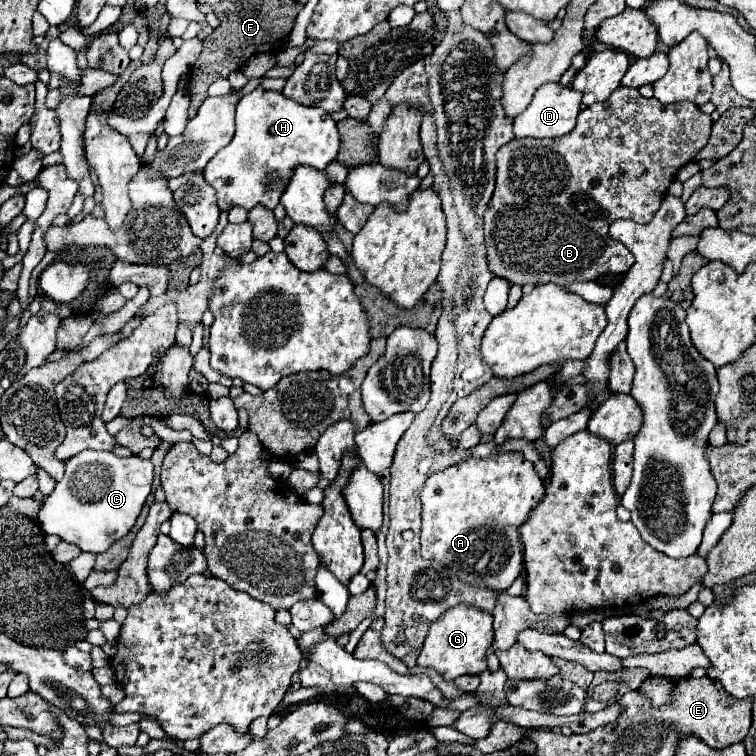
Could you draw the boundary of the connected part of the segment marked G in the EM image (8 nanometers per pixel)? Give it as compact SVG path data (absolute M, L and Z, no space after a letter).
M458 604L432 624L418 656L418 666L436 670L444 680L454 680L464 674L482 674L486 670L486 650L492 640L492 614L474 606Z

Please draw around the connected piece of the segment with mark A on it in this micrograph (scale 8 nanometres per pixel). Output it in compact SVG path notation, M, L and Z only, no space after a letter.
M506 452L506 454L498 454L496 458L486 458L486 460L476 460L476 458L470 458L466 462L460 462L456 466L450 466L438 474L432 474L426 484L424 484L424 490L422 490L422 558L424 560L438 560L438 562L444 562L444 566L452 566L458 574L458 578L464 582L464 584L478 584L478 586L484 586L484 588L490 588L494 592L500 592L500 590L506 590L522 572L522 542L520 542L520 532L518 528L524 524L524 520L528 518L530 510L542 500L544 496L544 482L538 478L538 474L534 472L534 466L532 462L524 460L520 452Z

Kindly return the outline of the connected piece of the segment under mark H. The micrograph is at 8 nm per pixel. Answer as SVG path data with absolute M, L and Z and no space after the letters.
M258 86L236 106L236 132L232 142L224 146L202 172L208 184L216 190L218 208L222 212L232 210L234 206L250 210L256 204L274 210L296 164L324 170L336 158L338 148L340 138L336 122L328 112L296 104L276 90L264 90Z

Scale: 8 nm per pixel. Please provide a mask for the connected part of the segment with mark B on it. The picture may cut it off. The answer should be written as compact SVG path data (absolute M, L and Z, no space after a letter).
M618 86L608 100L584 108L578 116L576 128L568 136L562 136L556 140L536 140L536 138L516 140L514 138L512 142L504 144L496 154L496 164L498 164L498 168L496 168L496 190L494 190L494 196L488 204L488 212L484 214L484 236L486 236L486 246L488 246L488 268L490 268L490 272L498 278L508 280L510 284L554 282L558 286L566 286L574 280L596 280L602 274L624 274L624 272L628 272L634 264L634 256L624 244L610 240L608 224L616 218L628 218L634 222L648 224L652 220L652 216L656 214L656 210L660 208L664 192L668 190L670 182L676 178L678 170L684 164L692 162L696 158L696 152L700 152L700 148L706 146L706 142L710 138L710 128L712 128L710 116L702 114L698 110L698 106L692 102L676 102L676 104L664 106L656 98L644 98L636 88Z

